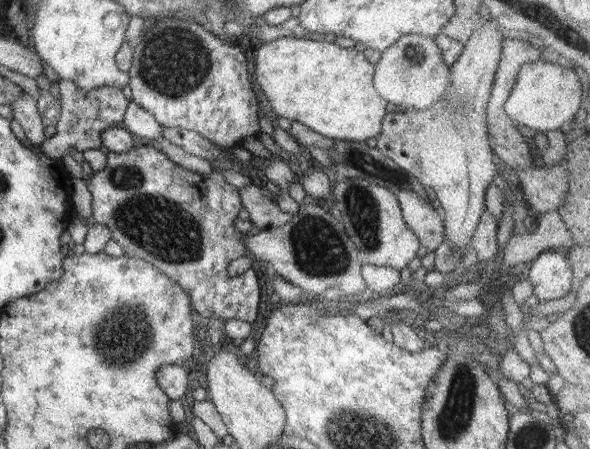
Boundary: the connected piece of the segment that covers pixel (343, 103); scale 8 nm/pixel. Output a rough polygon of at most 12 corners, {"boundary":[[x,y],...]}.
{"boundary":[[353,47],[255,50],[277,117],[332,140],[379,135],[387,102]]}

